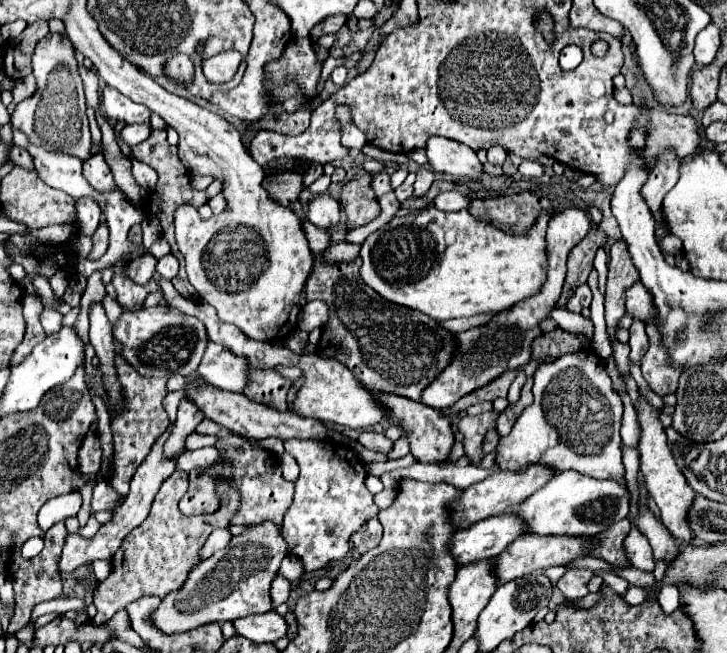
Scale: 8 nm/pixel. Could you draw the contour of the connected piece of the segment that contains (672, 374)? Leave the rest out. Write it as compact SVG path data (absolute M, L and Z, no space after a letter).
M646 323L646 333L650 339L650 349L642 357L642 377L646 379L646 383L650 385L650 389L654 393L658 393L658 395L674 393L682 371L668 367L668 357L660 343L658 329L654 323Z

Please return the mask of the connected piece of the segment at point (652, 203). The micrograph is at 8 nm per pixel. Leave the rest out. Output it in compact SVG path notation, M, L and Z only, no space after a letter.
M666 151L666 153L662 153L658 157L654 167L650 169L650 175L648 175L646 183L642 185L642 197L646 199L646 203L648 203L652 213L660 211L664 195L678 181L678 175L680 175L678 165L680 165L680 159L674 153Z

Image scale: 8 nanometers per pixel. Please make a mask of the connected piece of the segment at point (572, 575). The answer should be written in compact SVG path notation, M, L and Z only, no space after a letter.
M570 567L564 577L556 583L556 587L562 591L566 599L578 599L588 593L588 581L594 577L594 571L590 569L576 569Z

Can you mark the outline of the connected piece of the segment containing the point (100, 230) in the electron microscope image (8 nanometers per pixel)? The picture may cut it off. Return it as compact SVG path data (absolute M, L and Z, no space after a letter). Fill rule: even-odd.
M106 223L99 225L99 227L97 228L97 230L95 231L92 237L92 240L93 240L93 249L89 256L89 259L98 260L106 253L109 245L109 230ZM96 249L100 249L100 250L96 250Z

